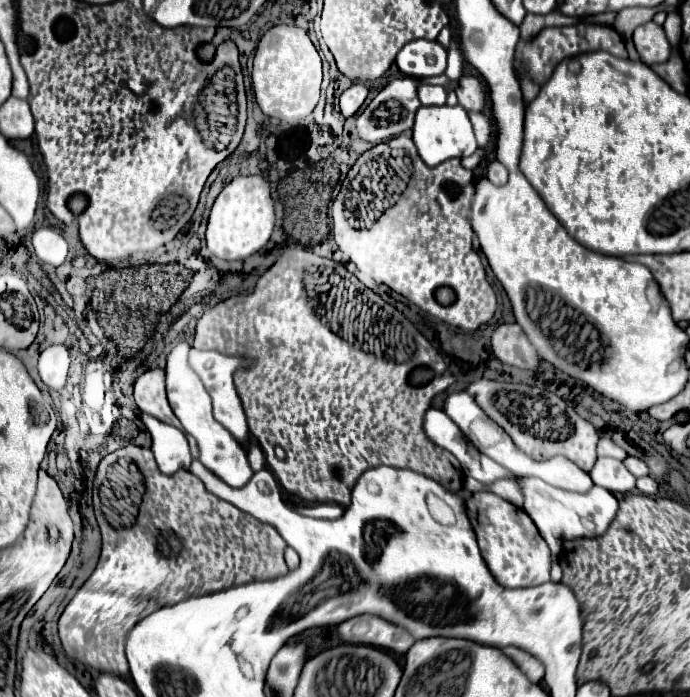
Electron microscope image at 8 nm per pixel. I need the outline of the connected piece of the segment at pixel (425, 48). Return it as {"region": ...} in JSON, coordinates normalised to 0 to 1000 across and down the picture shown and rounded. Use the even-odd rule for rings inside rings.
{"region":[[[594,59],[574,82],[574,93],[591,110],[626,110],[646,102],[646,70],[635,59]],[[617,79],[629,79],[629,90],[617,90]]]}

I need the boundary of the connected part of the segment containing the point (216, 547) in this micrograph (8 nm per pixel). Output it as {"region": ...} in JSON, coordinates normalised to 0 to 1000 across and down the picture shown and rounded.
{"region":[[[186,638],[180,647],[194,659],[194,664],[200,664],[212,687],[212,710],[206,713],[200,745],[188,759],[171,762],[162,759],[154,750],[154,745],[148,745],[148,739],[142,739],[142,753],[148,762],[148,793],[142,811],[128,828],[128,834],[110,848],[110,854],[84,888],[84,914],[93,937],[101,945],[110,945],[148,966],[165,966],[171,971],[186,968],[180,917],[186,905],[212,882],[229,877],[232,871],[267,862],[272,857],[301,854],[365,834],[403,831],[417,822],[412,808],[414,776],[403,768],[403,762],[394,753],[383,753],[365,739],[351,736],[339,725],[301,707],[296,693],[284,687],[275,676],[255,676],[252,681],[238,681],[226,670],[217,644]]]}

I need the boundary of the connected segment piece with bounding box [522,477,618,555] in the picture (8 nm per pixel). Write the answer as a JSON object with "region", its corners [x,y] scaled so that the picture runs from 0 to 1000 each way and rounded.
{"region":[[[762,684],[757,687],[757,702],[759,702],[759,733],[771,742],[783,768],[788,770],[803,796],[812,793],[817,773],[872,768],[896,733],[893,713],[875,699],[858,699],[852,707],[826,707],[800,699],[786,687]]]}

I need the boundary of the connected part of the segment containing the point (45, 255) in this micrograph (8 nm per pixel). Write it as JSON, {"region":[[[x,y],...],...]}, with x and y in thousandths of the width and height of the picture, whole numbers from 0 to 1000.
{"region":[[[61,326],[61,329],[49,331],[46,349],[49,349],[49,360],[52,360],[58,374],[64,374],[70,380],[78,380],[78,383],[84,383],[84,380],[90,380],[96,374],[99,349],[87,337],[84,329]]]}

